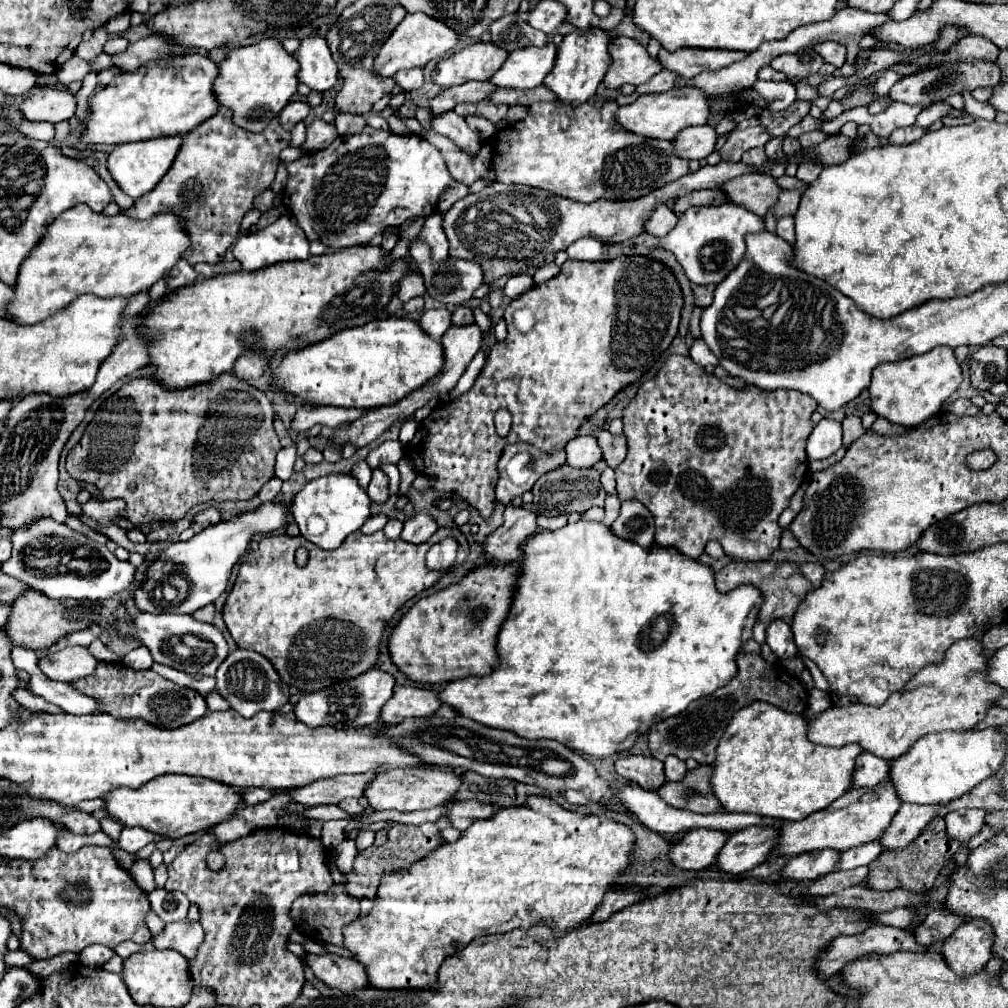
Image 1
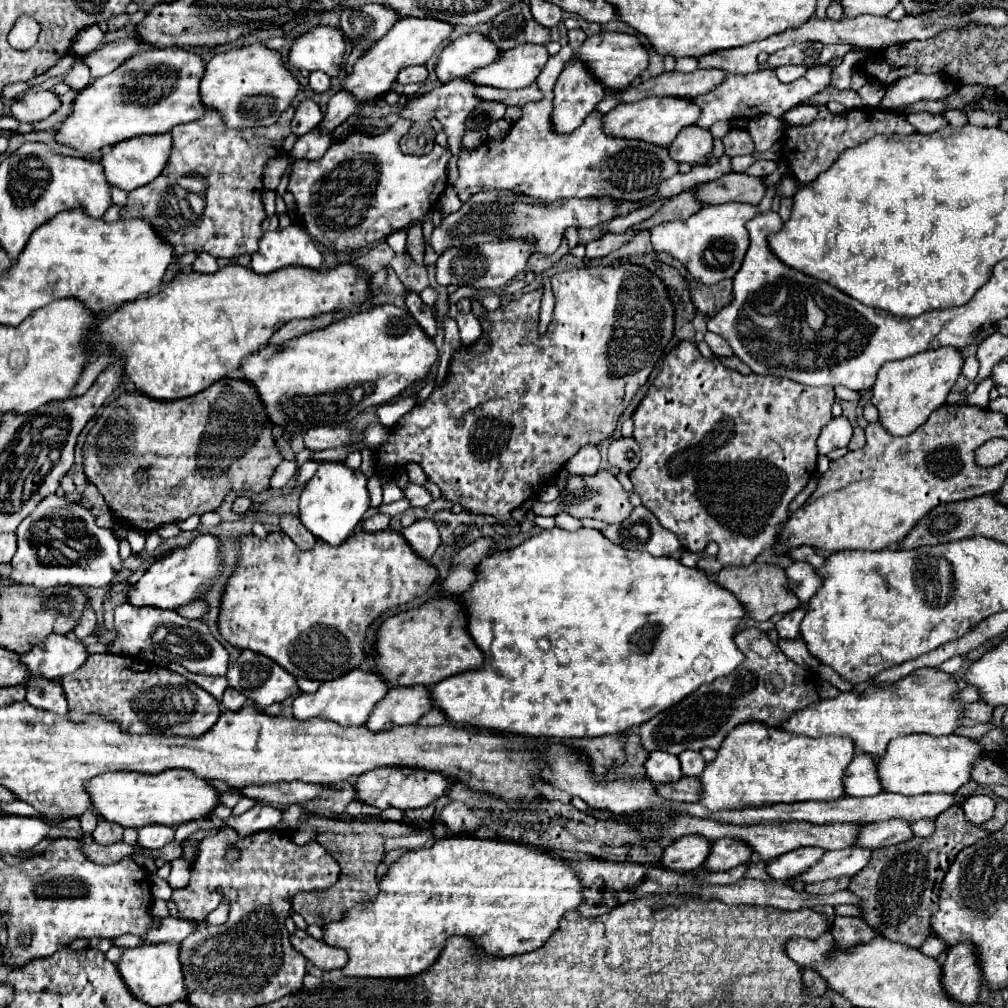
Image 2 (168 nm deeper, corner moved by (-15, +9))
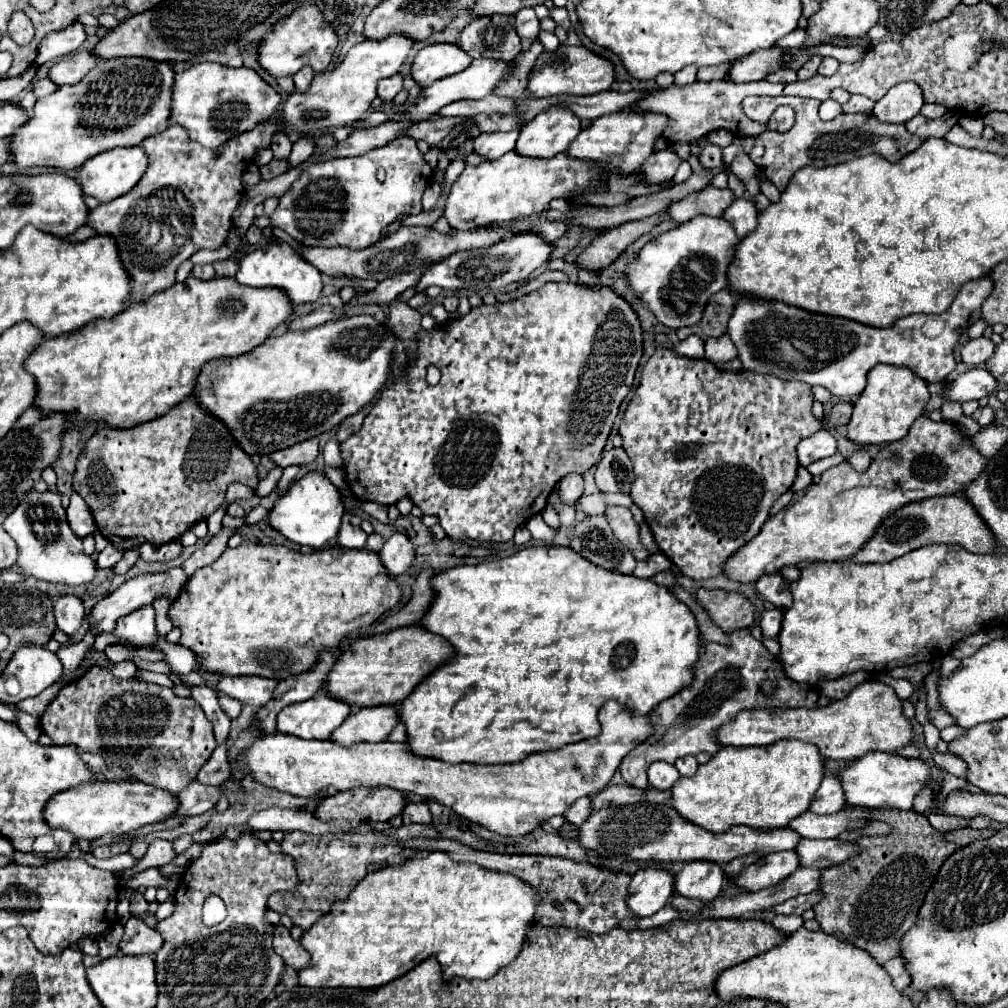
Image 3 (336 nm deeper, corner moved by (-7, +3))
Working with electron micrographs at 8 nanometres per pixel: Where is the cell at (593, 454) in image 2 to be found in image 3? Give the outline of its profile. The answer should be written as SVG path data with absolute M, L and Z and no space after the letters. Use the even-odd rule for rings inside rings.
M568 474L558 484L560 500L562 504L568 504L568 506L574 506L574 502L582 496L582 490L584 490L584 478L580 478L578 474Z

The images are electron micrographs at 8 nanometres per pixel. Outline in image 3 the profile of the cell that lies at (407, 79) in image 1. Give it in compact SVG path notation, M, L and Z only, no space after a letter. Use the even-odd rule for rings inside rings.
M394 74L392 78L380 80L380 86L376 88L378 98L382 98L384 102L390 102L400 90L402 90L402 76L400 74Z

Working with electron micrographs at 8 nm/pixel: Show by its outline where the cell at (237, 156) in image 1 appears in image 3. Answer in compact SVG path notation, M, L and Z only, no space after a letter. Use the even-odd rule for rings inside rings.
M268 122L230 138L212 152L192 142L184 128L172 124L168 130L142 142L148 154L144 178L124 198L98 204L90 210L86 222L96 234L116 240L120 262L132 278L132 302L142 302L156 292L168 290L176 280L178 266L196 250L216 250L224 244L232 228L232 212L244 196L240 176L258 150L270 148L274 132L276 126Z

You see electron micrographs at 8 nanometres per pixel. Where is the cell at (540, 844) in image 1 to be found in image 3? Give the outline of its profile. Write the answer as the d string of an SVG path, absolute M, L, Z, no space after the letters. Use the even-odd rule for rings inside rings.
M430 852L396 868L370 872L346 900L334 902L330 912L302 934L300 944L310 954L310 966L298 972L298 984L310 988L374 988L396 980L432 956L442 968L444 982L458 977L488 980L520 954L538 898L536 890L512 874L492 872L470 862L458 864L444 852Z

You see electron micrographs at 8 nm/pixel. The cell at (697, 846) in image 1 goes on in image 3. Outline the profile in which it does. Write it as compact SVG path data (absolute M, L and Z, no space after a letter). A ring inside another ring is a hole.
M646 868L632 876L628 886L628 908L638 918L646 918L656 914L662 906L666 906L672 896L674 874L666 870Z

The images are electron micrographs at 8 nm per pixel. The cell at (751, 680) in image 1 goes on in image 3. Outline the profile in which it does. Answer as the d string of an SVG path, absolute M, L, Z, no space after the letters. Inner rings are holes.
M736 630L730 634L732 646L720 646L720 644L706 644L700 650L700 662L696 662L696 674L692 674L692 686L684 686L684 690L680 690L680 694L676 694L676 698L666 698L664 702L660 702L660 706L656 706L656 710L652 710L650 720L656 724L656 734L650 738L650 742L642 742L640 746L636 746L628 758L622 760L620 764L620 774L626 780L626 784L634 786L634 788L650 788L648 784L648 776L646 770L652 762L656 760L664 760L664 762L674 762L676 758L688 756L688 754L700 754L700 752L708 752L708 754L716 754L720 744L716 742L716 730L732 720L736 716L736 712L740 710L750 710L750 708L798 708L798 706L816 706L818 702L818 690L814 686L808 684L794 684L788 678L784 678L780 662L776 656L772 656L766 646L758 640L754 640L750 636L748 630ZM764 680L774 680L778 684L774 696L766 696L760 688L760 684Z

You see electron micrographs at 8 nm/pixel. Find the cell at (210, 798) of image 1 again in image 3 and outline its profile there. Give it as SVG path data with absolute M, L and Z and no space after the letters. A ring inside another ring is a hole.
M134 780L118 782L118 784L90 782L90 784L80 784L60 794L54 794L48 800L48 806L44 808L44 822L48 822L50 828L62 828L72 832L74 838L96 840L106 834L110 836L128 834L136 828L172 818L176 806L178 806L176 796L168 794L166 790L154 788L150 784L142 784Z

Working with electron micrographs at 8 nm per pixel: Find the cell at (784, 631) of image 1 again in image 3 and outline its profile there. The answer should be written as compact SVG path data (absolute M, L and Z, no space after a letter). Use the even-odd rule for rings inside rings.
M780 608L762 610L760 612L760 628L762 628L764 638L776 638L782 628L782 610Z

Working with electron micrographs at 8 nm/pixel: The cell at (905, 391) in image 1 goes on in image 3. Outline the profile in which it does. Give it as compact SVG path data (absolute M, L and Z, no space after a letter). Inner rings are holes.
M874 366L868 374L868 386L862 396L854 402L852 416L848 420L848 440L858 446L882 446L904 438L912 422L922 416L924 404L928 402L928 384L904 366Z

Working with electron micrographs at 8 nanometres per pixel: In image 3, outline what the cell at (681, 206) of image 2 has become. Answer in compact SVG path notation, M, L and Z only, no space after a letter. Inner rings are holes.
M650 216L644 220L626 222L622 226L610 228L604 234L596 236L578 256L576 264L582 270L598 272L608 268L632 242L636 242L642 234L650 232L656 224L660 224L662 216Z

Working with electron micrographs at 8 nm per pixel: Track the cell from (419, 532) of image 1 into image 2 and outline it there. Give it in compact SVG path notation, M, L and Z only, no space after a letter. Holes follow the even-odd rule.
M422 518L416 520L412 526L402 528L402 536L408 540L408 544L426 560L432 558L436 548L440 546L440 532L434 520Z

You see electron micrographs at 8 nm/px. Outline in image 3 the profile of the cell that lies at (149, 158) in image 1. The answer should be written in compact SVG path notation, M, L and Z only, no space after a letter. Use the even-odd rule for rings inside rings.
M142 146L134 148L116 148L116 150L106 150L84 162L84 166L78 172L78 184L84 192L84 196L94 196L100 202L110 202L118 196L124 196L128 190L132 190L142 174L148 168L148 158L142 150Z

